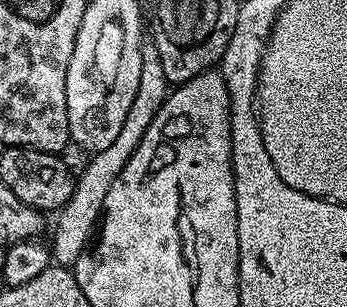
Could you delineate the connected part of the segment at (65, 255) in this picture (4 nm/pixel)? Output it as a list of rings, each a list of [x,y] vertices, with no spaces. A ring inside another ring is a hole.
[[[154,50],[145,51],[142,78],[138,78],[138,94],[134,94],[134,106],[130,106],[130,114],[126,114],[126,122],[122,125],[118,138],[114,138],[114,142],[106,146],[106,150],[91,153],[89,160],[92,161],[75,177],[75,190],[55,213],[56,233],[53,234],[52,240],[50,239],[50,251],[57,265],[75,265],[76,259],[89,247],[104,211],[106,194],[110,194],[110,186],[114,186],[114,178],[122,174],[122,166],[126,166],[126,162],[130,162],[130,154],[138,150],[142,134],[146,134],[150,122],[154,122],[154,114],[158,114],[169,91],[170,85],[166,74],[162,74],[162,62],[158,54]]]

